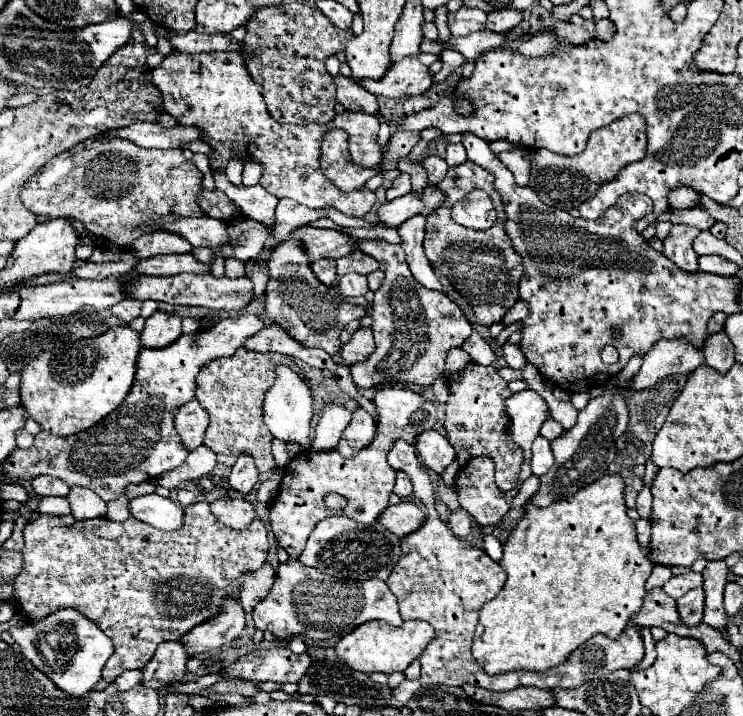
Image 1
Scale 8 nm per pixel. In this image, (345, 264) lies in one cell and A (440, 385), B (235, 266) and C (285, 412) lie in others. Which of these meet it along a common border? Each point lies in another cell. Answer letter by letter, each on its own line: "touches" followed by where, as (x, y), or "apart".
A: apart
B: apart
C: apart

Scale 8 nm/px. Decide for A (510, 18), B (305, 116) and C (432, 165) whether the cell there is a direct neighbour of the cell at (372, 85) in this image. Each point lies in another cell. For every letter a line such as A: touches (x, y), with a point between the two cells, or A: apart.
A: apart
B: apart
C: apart

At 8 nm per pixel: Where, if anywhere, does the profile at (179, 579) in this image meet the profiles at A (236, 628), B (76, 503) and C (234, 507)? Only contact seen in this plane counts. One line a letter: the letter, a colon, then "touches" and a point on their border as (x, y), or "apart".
A: touches (212, 616)
B: touches (90, 518)
C: touches (226, 524)

